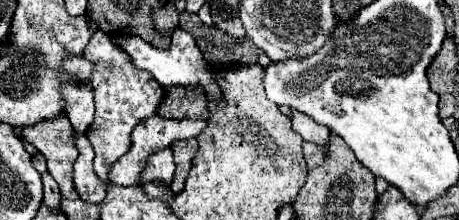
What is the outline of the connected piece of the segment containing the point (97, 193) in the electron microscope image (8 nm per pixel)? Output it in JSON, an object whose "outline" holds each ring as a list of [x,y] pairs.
{"outline":[[[74,135],[80,157],[74,163],[74,187],[76,193],[80,195],[80,199],[90,201],[90,203],[102,203],[106,199],[106,185],[98,181],[94,167],[92,167],[92,159],[94,159],[94,151],[92,145],[88,141],[86,135]]]}

